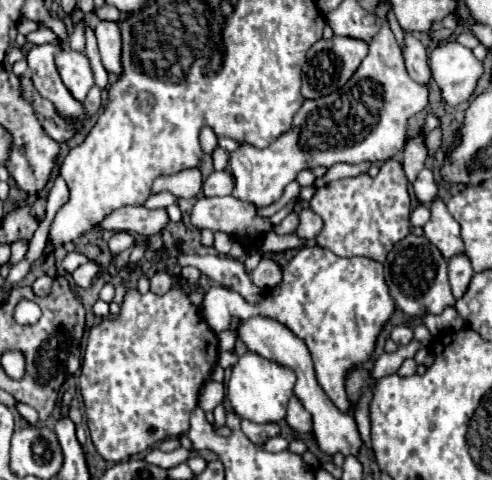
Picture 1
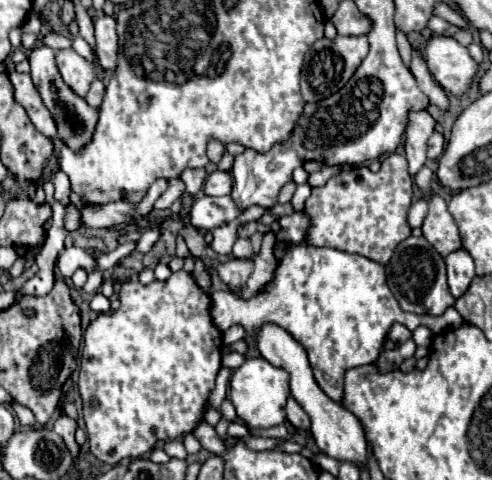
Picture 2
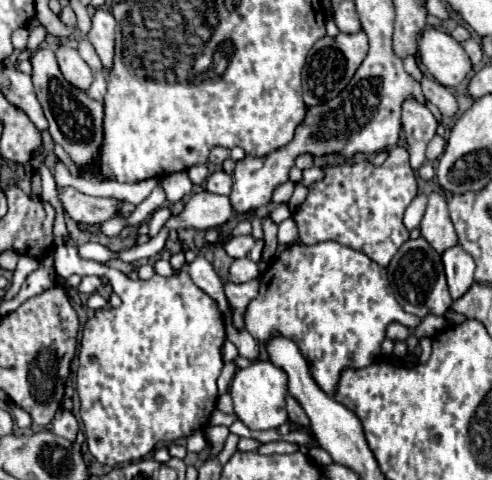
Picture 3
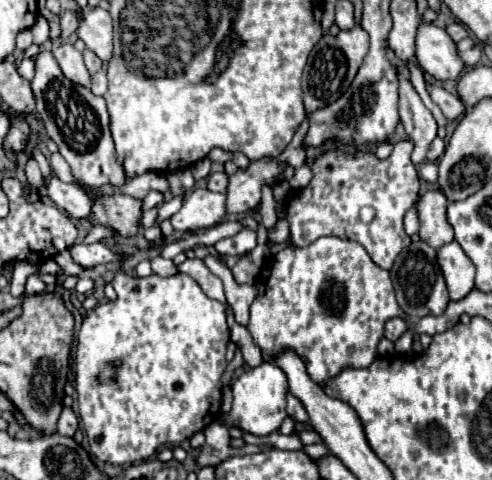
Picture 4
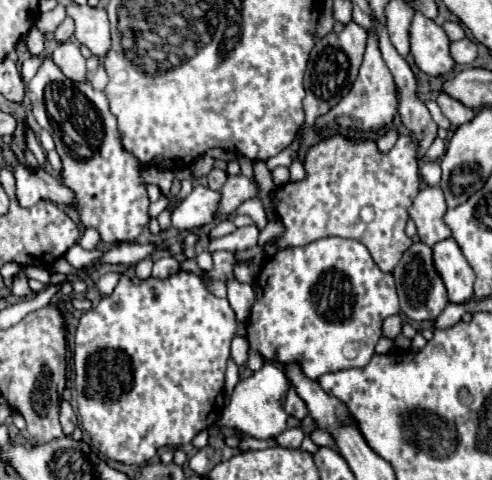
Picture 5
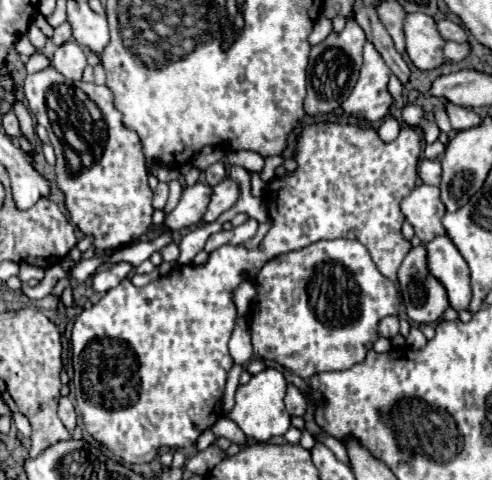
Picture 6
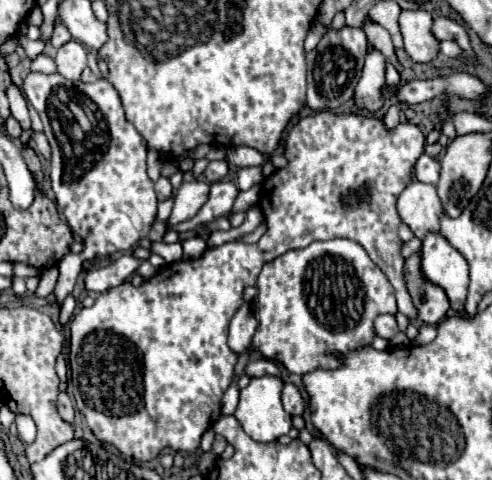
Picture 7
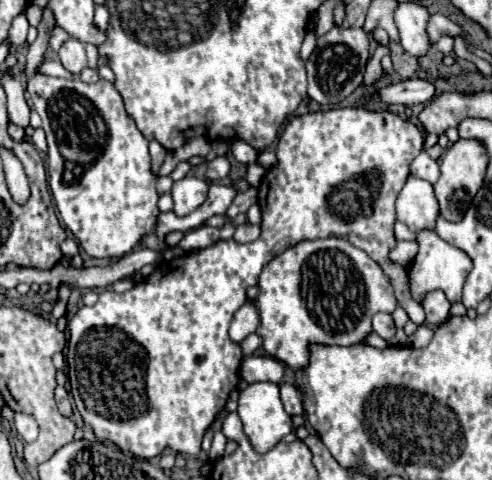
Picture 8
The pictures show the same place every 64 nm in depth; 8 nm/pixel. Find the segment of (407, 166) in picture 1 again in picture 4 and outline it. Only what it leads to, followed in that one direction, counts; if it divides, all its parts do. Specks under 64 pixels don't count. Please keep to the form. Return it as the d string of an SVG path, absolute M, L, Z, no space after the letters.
M388 50L388 60L392 60L392 64L400 70L398 74L400 78L400 120L402 120L402 126L408 138L414 142L412 162L420 164L426 160L428 146L436 138L436 120L430 114L430 110L422 104L414 86L410 84L410 76L408 76L404 62L396 60L396 56L392 56L392 50Z

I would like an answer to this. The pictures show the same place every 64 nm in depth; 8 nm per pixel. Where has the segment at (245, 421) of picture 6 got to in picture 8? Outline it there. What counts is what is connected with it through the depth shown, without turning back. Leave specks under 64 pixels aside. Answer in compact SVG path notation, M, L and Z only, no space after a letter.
M254 382L248 384L248 388L244 388L240 392L240 400L238 400L238 416L244 424L244 432L250 438L252 446L258 452L268 452L272 446L276 446L286 434L292 432L292 420L290 416L284 412L282 402L280 402L280 386L274 382Z

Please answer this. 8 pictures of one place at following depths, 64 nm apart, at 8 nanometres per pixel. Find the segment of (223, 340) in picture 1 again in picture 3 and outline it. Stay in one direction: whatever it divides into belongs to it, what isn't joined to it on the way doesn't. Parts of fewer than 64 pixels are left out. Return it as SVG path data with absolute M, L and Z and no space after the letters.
M260 276L244 282L244 284L232 284L226 282L226 298L234 308L234 316L232 316L232 324L236 330L244 328L244 308L250 304L250 300L254 300L258 296L258 286L260 286Z

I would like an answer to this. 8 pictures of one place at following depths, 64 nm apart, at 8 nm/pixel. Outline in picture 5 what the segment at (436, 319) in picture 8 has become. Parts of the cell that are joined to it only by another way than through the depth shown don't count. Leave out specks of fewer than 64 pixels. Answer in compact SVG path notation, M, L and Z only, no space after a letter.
M422 242L412 244L404 252L404 256L400 258L398 266L392 270L392 276L394 276L398 298L400 298L400 310L406 314L408 320L432 322L446 308L446 304L448 304L446 288L444 288L444 282L442 282L440 274L434 268L430 246L426 246Z

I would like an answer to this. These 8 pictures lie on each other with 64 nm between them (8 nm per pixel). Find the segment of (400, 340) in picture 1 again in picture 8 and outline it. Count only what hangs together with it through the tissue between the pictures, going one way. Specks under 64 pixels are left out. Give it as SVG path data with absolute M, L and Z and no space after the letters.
M380 312L380 314L376 314L374 318L372 318L372 328L374 328L374 332L378 334L378 336L394 336L394 332L396 332L396 326L394 326L394 320L392 320L392 316L390 314L384 314L384 312Z

